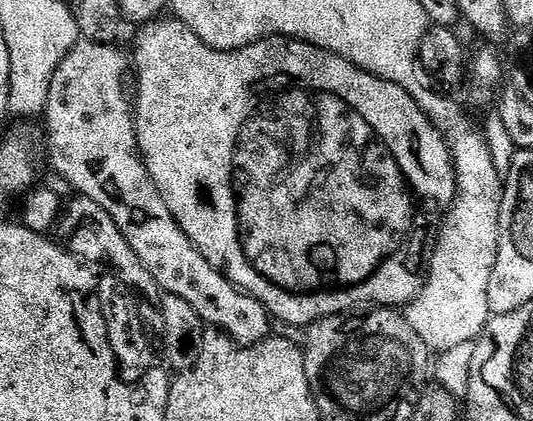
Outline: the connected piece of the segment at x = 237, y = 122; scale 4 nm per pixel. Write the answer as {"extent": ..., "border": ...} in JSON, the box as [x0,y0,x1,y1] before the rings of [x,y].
{"extent":[132,16,458,328],"border":[[[173,16],[159,17],[153,22],[145,23],[139,30],[142,31],[134,38],[134,54],[132,50],[132,66],[133,69],[134,66],[138,69],[138,98],[136,94],[136,105],[133,107],[134,129],[138,131],[138,152],[142,156],[142,163],[146,166],[146,171],[149,172],[150,178],[156,184],[164,204],[168,204],[168,212],[172,212],[172,216],[176,220],[176,224],[180,224],[184,236],[188,236],[188,240],[192,240],[192,244],[198,249],[200,256],[204,256],[204,260],[208,260],[208,264],[212,264],[212,268],[216,268],[233,286],[238,287],[239,290],[245,290],[256,301],[261,302],[263,308],[270,313],[271,319],[303,328],[308,328],[313,322],[319,322],[321,318],[327,318],[333,314],[354,312],[359,308],[373,306],[405,308],[414,298],[417,298],[422,290],[424,271],[428,266],[428,255],[431,253],[434,243],[438,241],[438,234],[442,230],[446,214],[454,203],[454,197],[458,194],[458,181],[454,175],[454,159],[450,157],[450,149],[445,136],[403,86],[397,86],[386,79],[380,79],[358,66],[354,66],[348,60],[342,59],[338,54],[314,47],[312,44],[302,41],[301,38],[275,36],[261,38],[258,42],[248,44],[239,50],[217,50],[204,44],[204,40],[200,40],[200,36],[196,36],[196,32],[192,32],[192,28],[188,28]]]}

